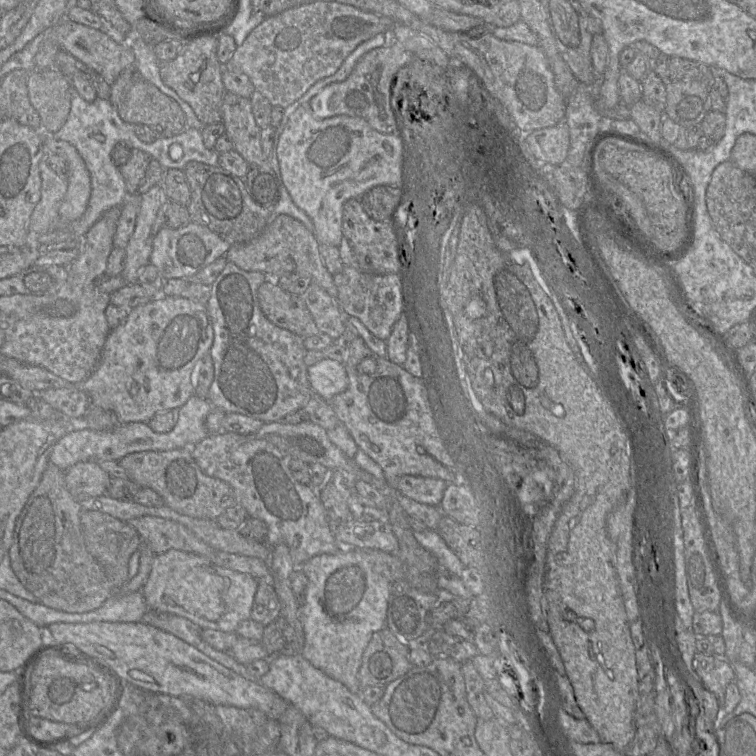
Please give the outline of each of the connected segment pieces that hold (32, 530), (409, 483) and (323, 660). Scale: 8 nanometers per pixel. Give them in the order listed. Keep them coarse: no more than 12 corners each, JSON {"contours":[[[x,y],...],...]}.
{"contours":[[[48,463],[8,556],[41,604],[99,608],[114,590],[82,507]],[[404,475],[397,490],[439,507],[448,484],[439,478]],[[360,549],[314,556],[301,655],[361,697],[391,582]]]}

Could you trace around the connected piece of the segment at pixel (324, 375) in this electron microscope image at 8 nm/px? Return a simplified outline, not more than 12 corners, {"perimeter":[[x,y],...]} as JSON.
{"perimeter":[[344,363],[308,367],[315,394],[329,402],[348,388]]}

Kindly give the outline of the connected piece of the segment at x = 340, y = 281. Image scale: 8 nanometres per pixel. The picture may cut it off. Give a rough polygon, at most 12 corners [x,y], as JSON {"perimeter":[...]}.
{"perimeter":[[344,266],[342,312],[387,341],[402,313],[399,274]]}

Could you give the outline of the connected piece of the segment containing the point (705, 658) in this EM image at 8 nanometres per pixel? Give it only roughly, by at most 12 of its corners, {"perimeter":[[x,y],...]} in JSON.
{"perimeter":[[697,652],[692,667],[722,710],[725,689],[735,681],[724,657]]}

